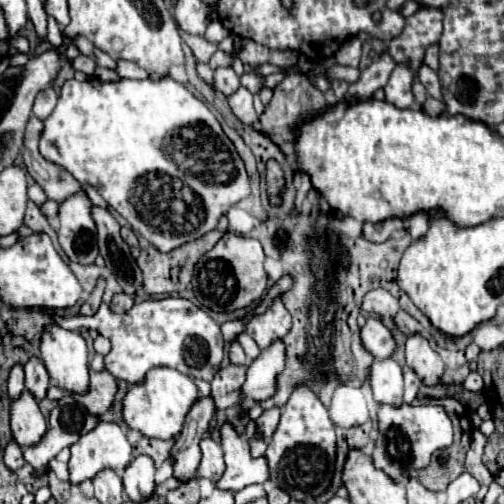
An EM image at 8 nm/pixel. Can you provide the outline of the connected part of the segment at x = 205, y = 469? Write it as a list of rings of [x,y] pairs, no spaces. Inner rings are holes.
[[[205,437],[201,441],[201,451],[203,451],[203,459],[201,459],[197,475],[207,477],[209,481],[217,483],[221,479],[221,473],[225,471],[223,449],[221,449],[221,445],[217,441],[213,441],[211,437]]]

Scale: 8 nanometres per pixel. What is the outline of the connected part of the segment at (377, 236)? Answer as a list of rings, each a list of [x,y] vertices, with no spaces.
[[[391,219],[383,223],[365,223],[363,225],[363,237],[373,243],[387,241],[395,231],[405,229],[405,219]]]

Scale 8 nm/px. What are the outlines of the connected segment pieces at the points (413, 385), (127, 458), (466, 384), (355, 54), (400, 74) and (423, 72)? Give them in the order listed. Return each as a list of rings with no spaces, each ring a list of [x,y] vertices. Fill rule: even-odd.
[[[407,369],[405,371],[405,403],[411,403],[415,399],[419,387],[421,387],[419,377],[411,369]]]
[[[105,423],[97,425],[93,431],[83,435],[77,443],[71,445],[71,459],[69,459],[69,481],[73,485],[79,485],[87,479],[93,479],[101,469],[113,469],[123,471],[133,461],[133,447],[129,445],[123,429],[117,423]]]
[[[471,371],[471,373],[467,375],[467,379],[463,381],[463,389],[467,389],[467,391],[481,391],[481,389],[483,389],[483,379],[481,379],[481,375],[479,375],[477,371]]]
[[[357,37],[349,39],[347,43],[343,43],[341,49],[335,53],[335,61],[339,65],[349,65],[349,67],[357,67],[359,65],[359,57],[361,57],[361,41]]]
[[[397,65],[389,77],[389,83],[385,85],[385,101],[397,105],[399,109],[409,109],[413,105],[413,77],[415,73],[407,65]]]
[[[421,65],[421,69],[419,69],[419,81],[425,85],[425,89],[427,89],[427,93],[429,93],[431,97],[435,97],[435,99],[439,99],[439,101],[443,99],[441,81],[439,81],[437,71],[429,69],[427,65]]]

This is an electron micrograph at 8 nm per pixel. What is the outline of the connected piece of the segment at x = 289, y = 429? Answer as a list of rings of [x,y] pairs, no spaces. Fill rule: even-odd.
[[[297,385],[287,405],[281,409],[281,421],[269,439],[265,459],[269,463],[269,479],[295,501],[315,499],[331,487],[337,459],[335,427],[325,405],[305,385]]]

